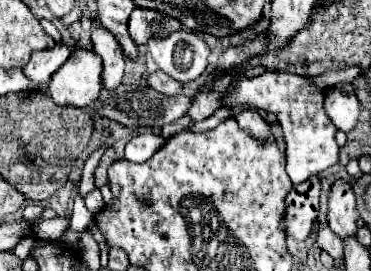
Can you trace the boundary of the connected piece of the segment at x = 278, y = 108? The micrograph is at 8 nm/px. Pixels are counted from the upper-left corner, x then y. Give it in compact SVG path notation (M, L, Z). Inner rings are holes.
M268 70L256 78L242 78L234 84L234 92L224 98L224 106L242 104L256 106L270 114L276 114L286 142L286 172L294 184L304 182L312 174L320 174L338 162L338 144L334 140L336 126L324 110L324 90L318 90L310 76L298 76L292 72Z

